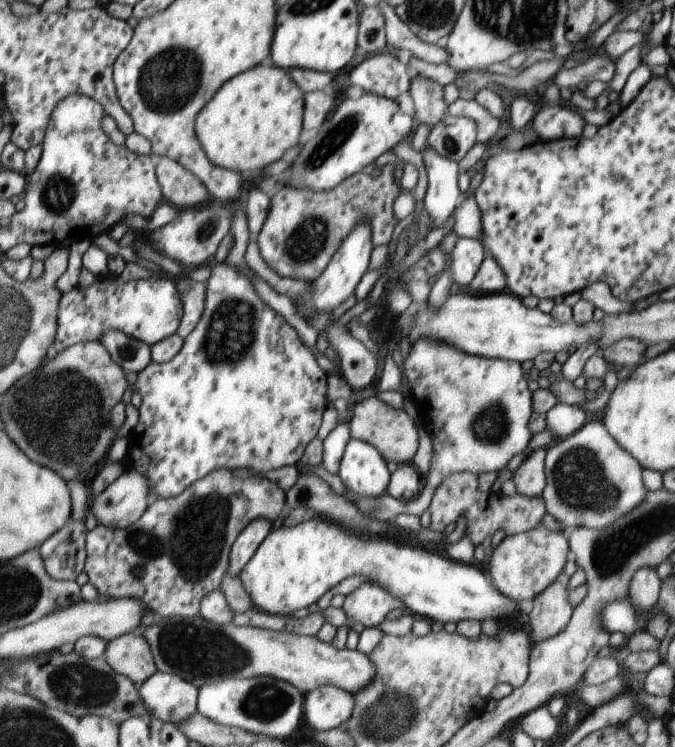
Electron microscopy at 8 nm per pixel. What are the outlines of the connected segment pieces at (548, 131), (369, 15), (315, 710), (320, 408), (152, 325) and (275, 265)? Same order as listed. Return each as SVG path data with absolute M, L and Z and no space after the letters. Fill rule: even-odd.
M561 102L559 106L551 104L551 108L541 108L535 114L531 128L543 140L569 139L582 137L582 128L585 124L583 118L572 107Z
M365 8L360 15L360 30L357 32L357 47L363 53L378 53L386 46L386 33L382 15L374 8Z
M324 685L306 696L305 719L315 731L338 728L352 714L352 694L339 687Z
M217 263L211 270L211 276L208 280L208 293L206 294L206 308L201 318L200 325L184 339L182 350L167 363L152 364L140 374L137 374L137 382L133 390L137 390L141 394L142 404L138 409L140 419L135 426L133 432L129 433L128 450L125 455L127 470L138 471L148 479L150 494L153 500L163 498L174 498L185 493L192 485L198 481L205 479L211 472L215 470L224 470L235 472L239 468L247 468L257 475L267 474L271 470L283 468L283 466L299 466L304 459L304 455L308 450L309 444L319 434L321 428L322 413L327 405L325 398L325 388L327 388L327 376L317 362L316 354L309 347L295 327L278 314L272 307L269 307L263 299L257 295L256 288L253 287L252 279L249 279L244 273L223 263Z
M109 276L96 277L91 286L77 286L63 294L54 348L61 353L80 343L99 341L108 329L119 330L153 347L178 333L183 314L184 303L179 298L177 284L169 278L111 282Z
M392 165L383 166L380 170L381 172L377 178L371 178L370 173L365 171L353 174L345 182L341 182L340 185L329 191L314 192L308 189L283 186L273 196L269 217L257 240L260 254L268 267L281 277L309 283L317 281L335 256L340 243L344 241L358 221L370 222L374 245L387 245L391 234L393 234L393 226L395 226L391 204L397 196L397 186L395 186L393 176L391 176L391 170L394 170Z

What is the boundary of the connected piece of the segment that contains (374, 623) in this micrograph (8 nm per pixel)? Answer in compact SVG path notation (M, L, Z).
M365 582L345 596L341 607L347 623L355 628L377 627L385 618L385 614L393 608L401 608L403 604L378 585Z

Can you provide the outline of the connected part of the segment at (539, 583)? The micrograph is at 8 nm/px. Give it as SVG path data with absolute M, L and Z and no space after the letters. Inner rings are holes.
M539 524L523 533L505 536L493 550L486 564L493 587L515 603L534 598L555 580L567 556L565 532L551 532Z

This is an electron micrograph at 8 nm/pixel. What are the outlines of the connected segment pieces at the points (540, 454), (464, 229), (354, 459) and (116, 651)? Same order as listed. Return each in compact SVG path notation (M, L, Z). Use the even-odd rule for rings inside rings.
M547 447L535 450L523 459L520 466L512 472L510 478L515 485L517 494L532 498L542 496L546 484L544 476L544 452Z
M472 173L468 190L462 193L460 204L452 213L451 230L457 237L480 238L480 213L474 200L474 192L478 188L482 175Z
M350 439L338 465L338 478L342 486L359 497L383 495L389 470L385 458L369 443Z
M139 632L122 635L109 643L105 656L116 673L127 676L137 687L158 672L152 647Z

